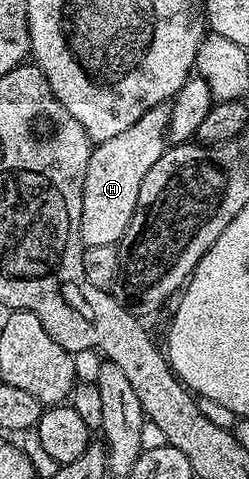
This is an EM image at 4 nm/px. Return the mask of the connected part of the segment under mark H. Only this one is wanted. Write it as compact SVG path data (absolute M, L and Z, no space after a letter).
M167 105L150 108L126 132L93 145L90 164L86 164L86 184L82 192L82 220L80 239L85 247L110 245L115 247L123 238L136 211L138 188L146 180L146 172L158 164L166 149L166 131L171 118Z

